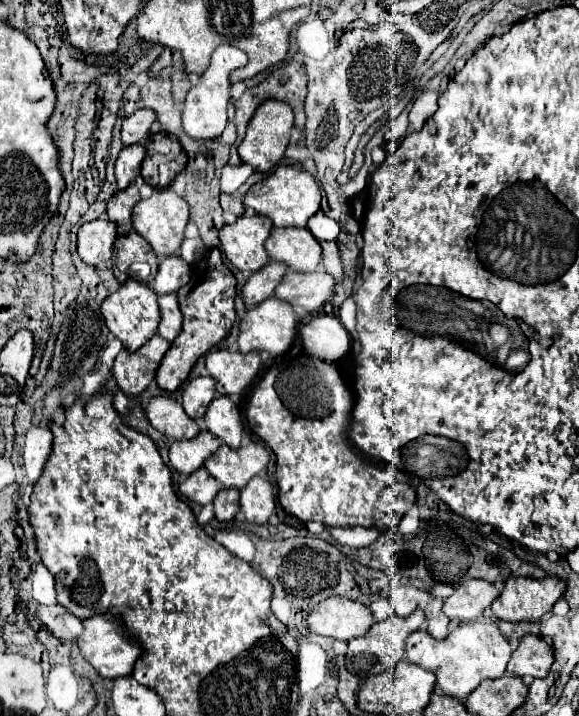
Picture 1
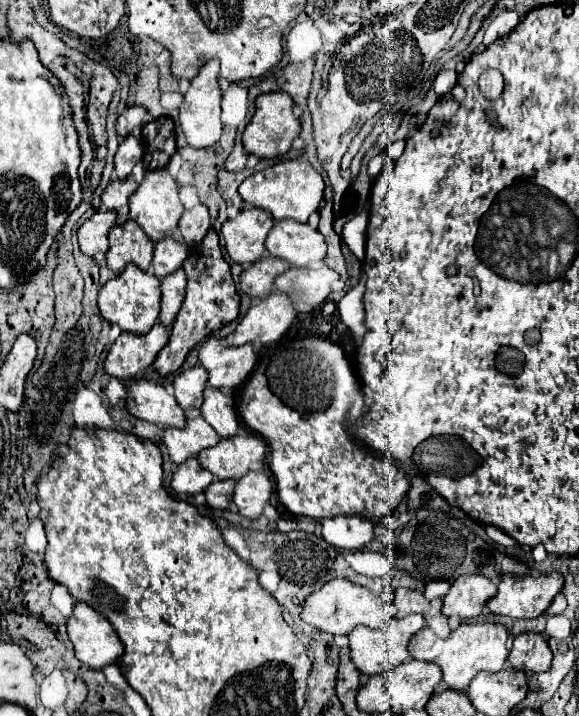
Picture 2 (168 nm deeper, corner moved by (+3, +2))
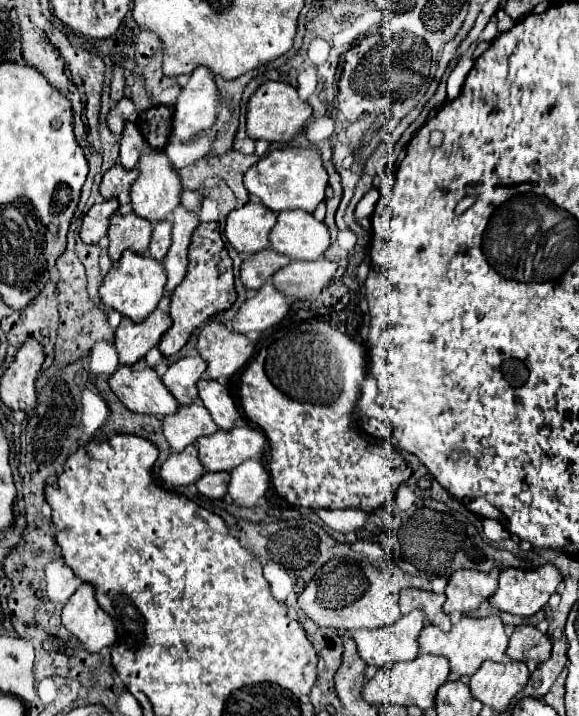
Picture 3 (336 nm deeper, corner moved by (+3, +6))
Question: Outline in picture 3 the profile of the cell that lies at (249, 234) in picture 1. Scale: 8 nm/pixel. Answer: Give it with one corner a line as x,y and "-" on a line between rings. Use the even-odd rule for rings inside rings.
248,202
232,210
226,218
224,234
236,252
256,254
270,246
268,234
276,224
276,214
260,202

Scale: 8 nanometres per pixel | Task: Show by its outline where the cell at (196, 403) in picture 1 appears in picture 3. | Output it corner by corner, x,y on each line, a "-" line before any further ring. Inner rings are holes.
200,356
194,358
180,358
178,362
170,364
168,372
162,376
162,382
168,390
176,396
180,404
196,404
200,402
196,382
202,378
206,370
206,362

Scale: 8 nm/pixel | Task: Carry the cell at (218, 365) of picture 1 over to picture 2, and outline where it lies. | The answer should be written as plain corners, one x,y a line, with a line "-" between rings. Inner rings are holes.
210,336
202,342
198,358
208,370
208,384
212,388
240,386
256,364
252,344
228,346
228,342
218,336

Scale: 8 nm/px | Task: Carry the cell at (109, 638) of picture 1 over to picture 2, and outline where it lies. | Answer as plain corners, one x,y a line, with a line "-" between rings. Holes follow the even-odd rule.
76,602
68,618
68,636
76,648
76,658
96,670
108,662
118,662
124,654
124,646
112,624
84,602

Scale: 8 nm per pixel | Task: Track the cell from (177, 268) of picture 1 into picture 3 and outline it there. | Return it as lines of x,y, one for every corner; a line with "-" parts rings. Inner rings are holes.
170,220
158,222
154,226
154,230
152,230
152,242
150,242
148,254
158,262
164,260
164,256
166,256
166,252
170,248
170,242
172,242
170,240
170,232
172,232
172,222

